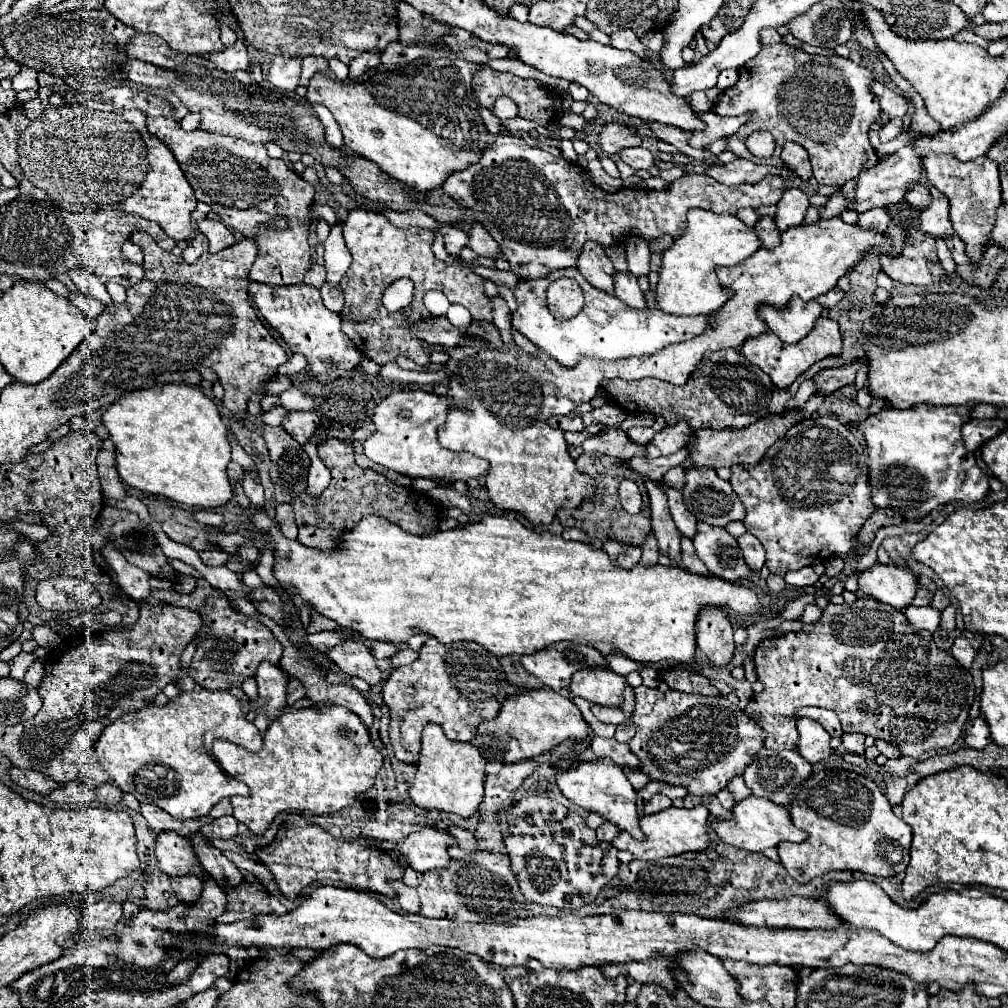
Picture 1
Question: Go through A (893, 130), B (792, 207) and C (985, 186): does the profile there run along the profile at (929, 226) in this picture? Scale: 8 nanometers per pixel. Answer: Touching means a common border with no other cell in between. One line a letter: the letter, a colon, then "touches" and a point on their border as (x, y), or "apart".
A: apart
B: apart
C: touches (948, 207)

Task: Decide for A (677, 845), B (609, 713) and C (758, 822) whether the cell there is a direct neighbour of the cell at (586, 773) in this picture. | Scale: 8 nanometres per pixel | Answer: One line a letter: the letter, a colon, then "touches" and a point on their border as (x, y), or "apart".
A: touches (641, 831)
B: apart
C: apart

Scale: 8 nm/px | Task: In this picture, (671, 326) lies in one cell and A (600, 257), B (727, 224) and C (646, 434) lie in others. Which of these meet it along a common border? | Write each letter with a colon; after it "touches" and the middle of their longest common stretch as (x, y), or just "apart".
A: touches (591, 284)
B: touches (681, 314)
C: apart

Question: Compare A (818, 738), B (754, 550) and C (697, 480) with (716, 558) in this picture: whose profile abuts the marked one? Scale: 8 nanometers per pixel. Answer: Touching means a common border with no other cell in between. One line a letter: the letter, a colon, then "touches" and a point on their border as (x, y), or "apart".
A: apart
B: touches (743, 557)
C: touches (710, 524)

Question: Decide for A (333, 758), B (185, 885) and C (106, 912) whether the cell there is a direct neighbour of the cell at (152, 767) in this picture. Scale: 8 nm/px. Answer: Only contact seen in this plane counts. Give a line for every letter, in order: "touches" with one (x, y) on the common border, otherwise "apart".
A: touches (230, 775)
B: apart
C: apart

